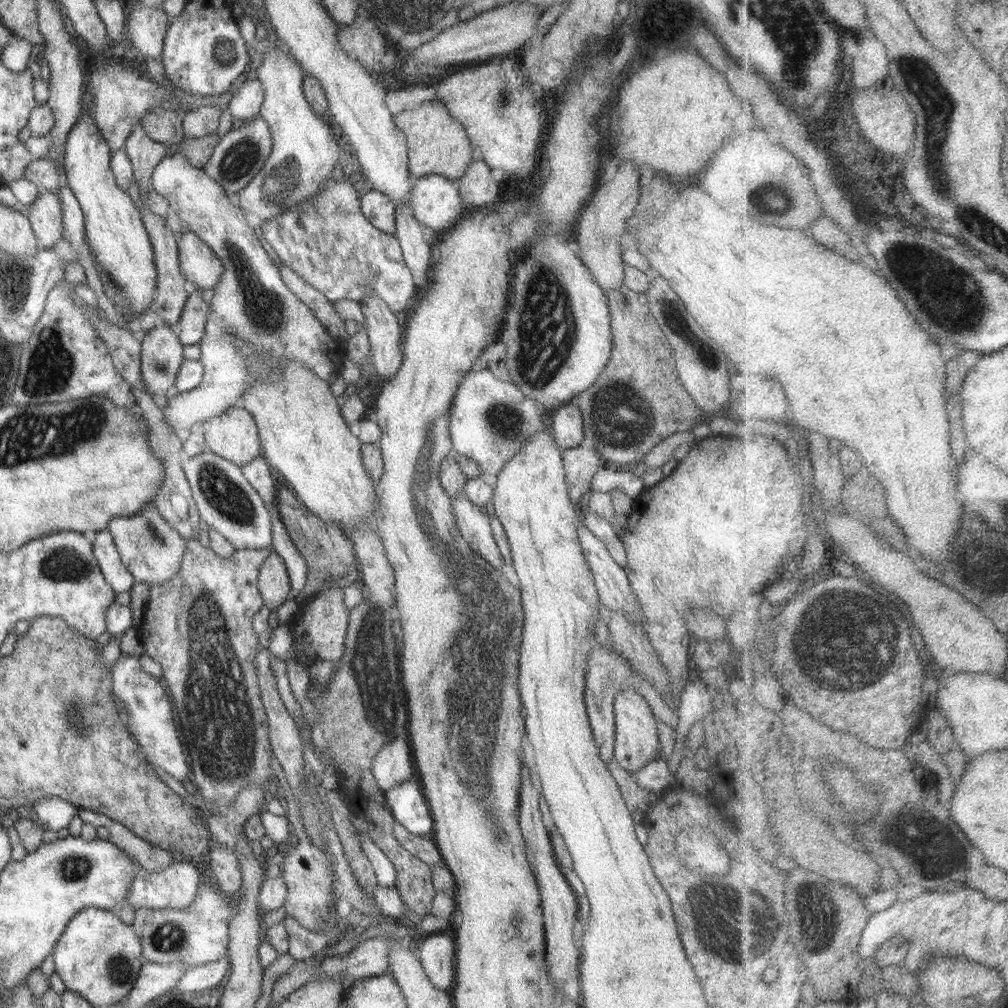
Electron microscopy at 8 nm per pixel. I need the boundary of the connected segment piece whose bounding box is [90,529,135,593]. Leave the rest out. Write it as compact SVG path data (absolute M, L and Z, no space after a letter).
M106 529L90 536L94 557L98 560L99 570L102 571L104 579L112 585L116 593L130 591L135 584L134 576L121 562L111 532Z

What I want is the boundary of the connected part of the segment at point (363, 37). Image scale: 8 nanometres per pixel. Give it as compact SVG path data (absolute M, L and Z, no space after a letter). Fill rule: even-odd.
M359 13L350 25L340 25L337 32L342 48L350 57L358 59L360 64L375 77L386 71L381 60L385 51L386 38L368 16Z

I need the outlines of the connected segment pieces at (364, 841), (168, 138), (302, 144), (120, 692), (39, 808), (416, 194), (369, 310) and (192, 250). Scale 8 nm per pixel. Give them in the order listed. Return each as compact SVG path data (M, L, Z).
M356 830L356 835L358 835L358 839L360 839L362 851L364 851L368 859L370 859L378 884L388 888L394 888L397 876L394 863L390 861L390 858L386 856L386 853L380 849L380 847L376 846L376 843L369 838L368 834Z
M158 107L146 113L139 123L152 140L175 147L184 139L182 119L174 108Z
M268 36L264 40L260 48L264 57L255 70L256 79L262 82L265 92L259 116L270 125L272 150L262 170L234 198L247 217L258 223L274 219L288 207L314 197L316 191L322 189L324 181L332 176L340 152L330 126L326 126L322 116L316 114L304 97L305 70L290 53L284 53L278 45L274 45L274 39Z
M121 652L110 667L114 695L126 708L128 719L124 719L125 724L134 740L142 748L148 762L182 783L184 778L191 778L191 774L190 764L186 762L188 756L184 754L184 746L178 738L175 707L171 702L166 684L162 680L153 678L153 674L146 673L138 660L139 657L134 654Z
M42 797L34 801L32 808L38 816L37 822L52 832L66 829L79 810L60 797Z
M432 174L413 183L409 205L417 222L438 232L453 227L460 220L462 198L457 181Z
M370 292L360 300L362 313L366 317L366 334L369 338L371 363L376 374L383 380L390 380L402 364L402 331L396 312L390 306Z
M185 229L179 235L179 267L198 290L211 293L222 280L224 265L218 255L196 234Z

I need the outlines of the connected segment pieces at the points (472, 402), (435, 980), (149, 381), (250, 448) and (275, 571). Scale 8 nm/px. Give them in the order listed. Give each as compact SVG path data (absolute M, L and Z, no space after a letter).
M489 369L468 371L458 385L452 407L450 407L449 434L454 445L453 451L462 459L472 459L480 465L480 474L498 476L503 465L513 458L522 444L537 434L548 423L548 412L540 409L538 402L527 397L512 381L497 378Z
M443 932L435 935L422 935L417 955L430 983L448 992L455 982L454 940Z
M164 322L141 337L141 366L144 390L148 394L166 395L175 391L182 361L183 344L172 326Z
M238 404L203 422L207 450L242 467L261 453L254 418Z
M274 551L268 554L259 572L259 591L269 610L290 598L290 579L283 559Z

